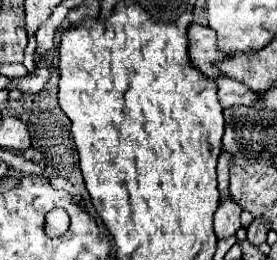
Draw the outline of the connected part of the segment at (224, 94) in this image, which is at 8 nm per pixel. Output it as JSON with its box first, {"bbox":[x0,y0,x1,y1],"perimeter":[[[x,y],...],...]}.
{"bbox":[213,76,255,108],"perimeter":[[[217,76],[213,78],[213,82],[219,86],[219,102],[223,108],[235,106],[235,104],[243,104],[243,106],[251,106],[255,104],[255,92],[251,92],[245,84],[239,84],[227,76]]]}

